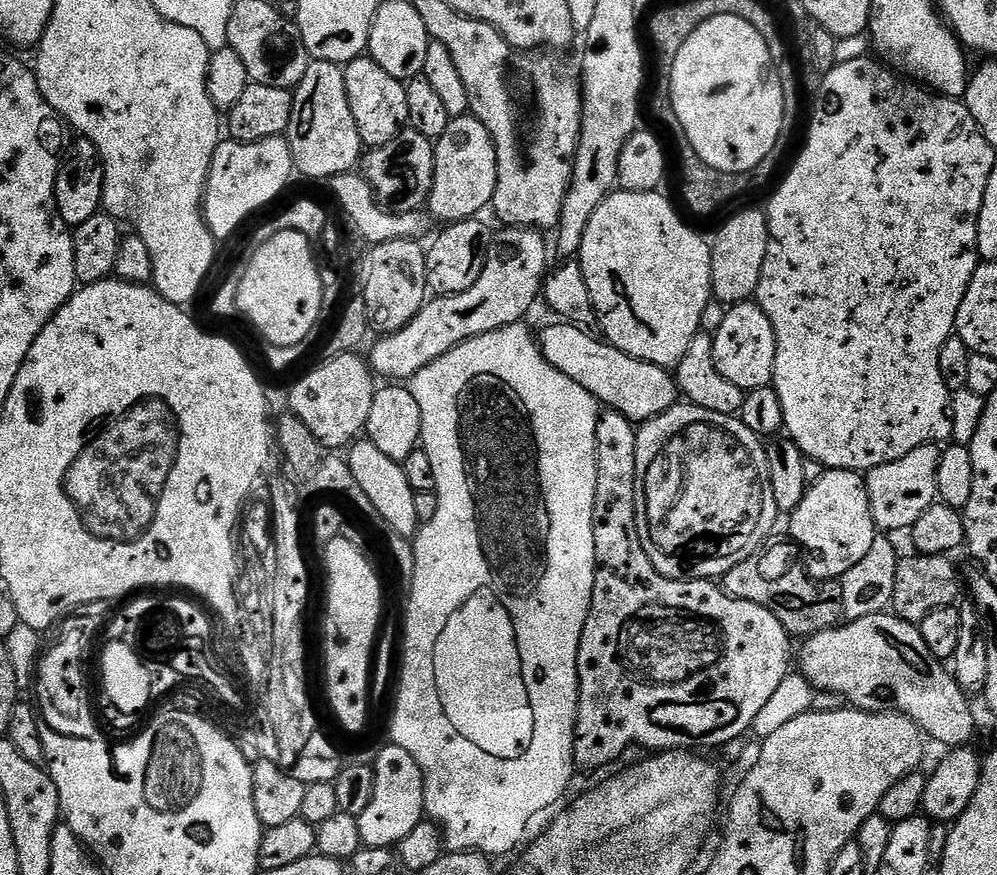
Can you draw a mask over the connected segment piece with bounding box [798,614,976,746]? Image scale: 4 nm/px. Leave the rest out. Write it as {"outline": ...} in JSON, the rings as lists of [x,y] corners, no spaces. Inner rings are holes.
{"outline":[[[895,614],[858,618],[843,626],[815,632],[803,644],[804,649],[798,652],[798,672],[812,683],[817,693],[833,692],[836,696],[845,696],[853,709],[862,712],[899,712],[901,716],[911,718],[927,735],[929,732],[932,736],[952,736],[956,746],[967,745],[967,740],[975,734],[976,724],[968,713],[969,697],[961,691],[955,675],[926,650],[919,627],[910,621],[901,620]]]}

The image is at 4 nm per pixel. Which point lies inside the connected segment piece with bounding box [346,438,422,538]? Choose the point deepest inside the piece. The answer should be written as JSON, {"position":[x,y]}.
{"position":[383,480]}

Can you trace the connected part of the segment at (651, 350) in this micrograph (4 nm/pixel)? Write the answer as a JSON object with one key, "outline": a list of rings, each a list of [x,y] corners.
{"outline":[[[613,190],[602,202],[602,206],[594,210],[594,218],[590,218],[590,224],[586,226],[586,234],[582,234],[578,263],[582,266],[582,274],[586,274],[586,286],[590,290],[590,298],[596,311],[595,323],[600,324],[601,330],[604,331],[603,339],[618,350],[630,354],[636,360],[672,370],[680,363],[686,350],[690,350],[690,342],[694,342],[694,338],[701,332],[702,310],[706,310],[706,306],[714,298],[712,295],[712,249],[707,239],[704,241],[690,225],[684,224],[683,218],[676,213],[675,206],[662,193],[663,191],[660,190],[655,192]]]}

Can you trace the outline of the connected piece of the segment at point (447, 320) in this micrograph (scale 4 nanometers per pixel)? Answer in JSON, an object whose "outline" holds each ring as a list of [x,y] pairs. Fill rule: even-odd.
{"outline":[[[501,227],[488,245],[486,266],[470,290],[453,296],[429,299],[417,316],[402,330],[381,335],[372,348],[370,367],[388,382],[408,382],[418,370],[430,366],[442,354],[475,336],[519,324],[542,292],[548,264],[548,248],[539,231],[531,228]]]}

